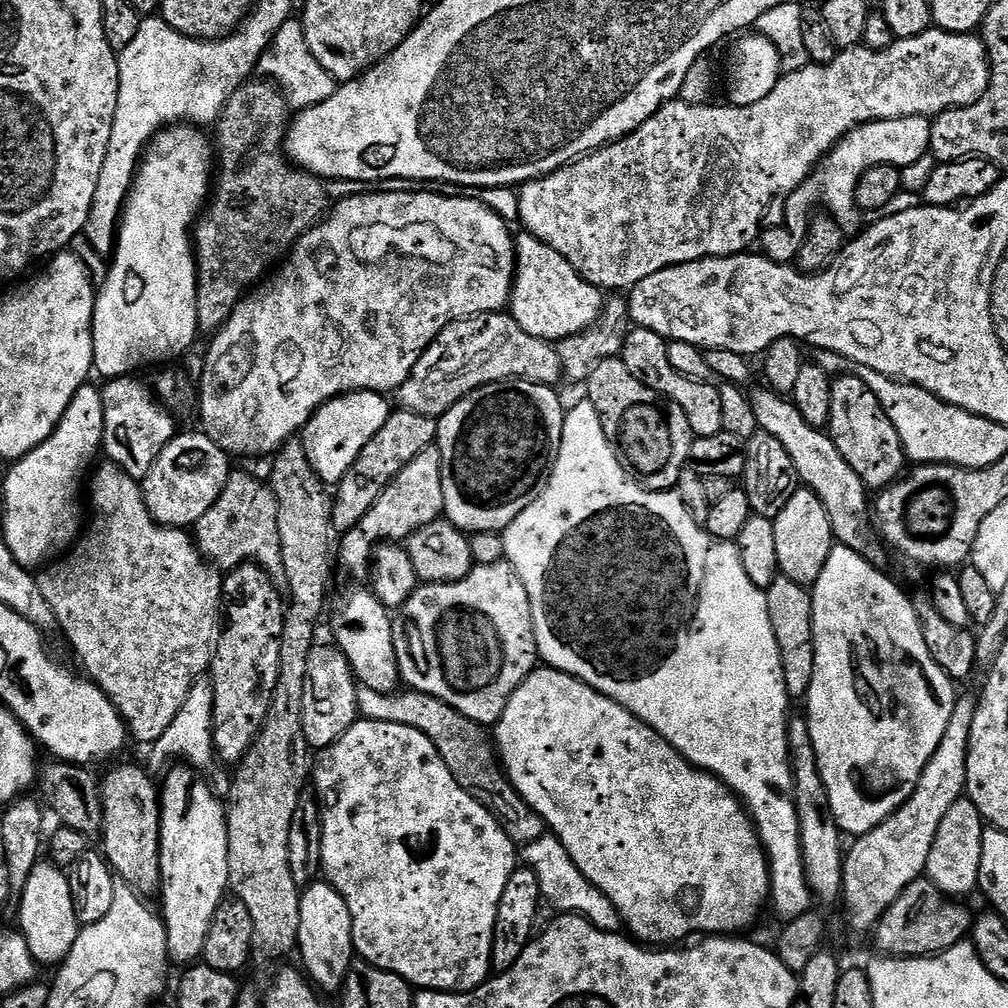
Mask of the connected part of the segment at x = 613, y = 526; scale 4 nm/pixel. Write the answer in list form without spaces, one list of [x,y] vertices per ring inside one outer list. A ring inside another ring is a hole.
[[[580,398],[573,408],[571,405],[565,411],[562,442],[556,450],[546,483],[539,489],[536,499],[530,502],[530,506],[526,506],[526,510],[522,510],[522,514],[518,514],[518,518],[514,518],[514,522],[510,522],[510,526],[504,529],[502,535],[507,563],[511,564],[518,574],[522,586],[526,586],[539,659],[547,667],[575,676],[611,703],[613,700],[614,703],[621,704],[626,711],[633,712],[639,723],[653,728],[670,747],[677,748],[688,763],[718,777],[727,788],[732,789],[742,801],[748,815],[752,817],[756,831],[760,834],[760,843],[768,855],[772,888],[770,902],[782,918],[781,921],[788,923],[811,911],[814,897],[805,878],[796,802],[794,800],[788,804],[788,773],[793,771],[793,762],[788,749],[790,699],[786,682],[783,681],[782,658],[779,656],[778,642],[775,640],[774,628],[767,612],[765,589],[756,588],[754,582],[747,577],[737,545],[714,539],[707,530],[694,522],[694,518],[687,512],[686,506],[675,491],[651,492],[649,488],[640,487],[621,464],[616,449],[602,430],[598,410],[594,410],[587,398]]]

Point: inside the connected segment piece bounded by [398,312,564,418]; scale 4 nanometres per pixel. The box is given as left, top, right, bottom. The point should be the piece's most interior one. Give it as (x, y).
(489, 348)

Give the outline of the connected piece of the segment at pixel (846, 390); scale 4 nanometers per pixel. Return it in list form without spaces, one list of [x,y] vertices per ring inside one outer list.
[[[859,374],[848,375],[837,375],[831,381],[832,393],[827,427],[837,450],[842,454],[842,458],[846,458],[854,474],[858,474],[864,487],[869,490],[883,490],[905,475],[906,457],[902,438],[898,438],[894,422],[890,422],[888,415],[882,410],[882,402],[874,398],[874,390],[870,390],[870,386],[862,382]]]

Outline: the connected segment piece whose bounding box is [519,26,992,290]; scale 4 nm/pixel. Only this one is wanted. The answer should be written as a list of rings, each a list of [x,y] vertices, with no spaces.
[[[935,26],[928,29],[928,31],[918,34],[914,38],[906,38],[905,40],[893,39],[892,44],[888,48],[869,48],[867,46],[857,46],[854,48],[845,48],[837,51],[835,58],[829,64],[814,64],[811,62],[805,63],[804,67],[789,71],[787,74],[781,75],[780,81],[774,86],[774,90],[770,90],[770,94],[766,94],[766,98],[761,100],[753,100],[751,102],[741,103],[739,106],[728,106],[732,108],[719,108],[716,102],[709,102],[706,104],[688,104],[685,100],[679,98],[669,100],[660,109],[650,117],[646,122],[642,122],[642,126],[638,126],[636,132],[631,132],[628,136],[623,136],[622,139],[614,141],[612,144],[605,144],[604,147],[599,148],[597,152],[589,152],[586,156],[581,156],[579,160],[574,160],[572,163],[566,165],[564,168],[559,168],[556,172],[551,172],[548,176],[541,176],[539,180],[532,180],[529,184],[523,185],[519,189],[520,192],[520,220],[525,224],[527,231],[531,235],[536,236],[546,246],[550,246],[554,250],[558,250],[558,254],[562,254],[566,258],[566,262],[570,262],[573,270],[580,275],[588,284],[592,284],[595,288],[607,290],[607,288],[616,288],[612,290],[631,290],[638,282],[642,282],[642,278],[650,278],[650,274],[658,274],[658,270],[666,270],[675,264],[685,264],[686,262],[694,262],[695,260],[706,260],[710,256],[734,256],[737,254],[744,254],[749,251],[748,248],[752,243],[757,243],[758,237],[761,235],[762,227],[760,223],[764,220],[764,215],[768,212],[768,207],[771,206],[772,200],[787,198],[792,195],[795,188],[800,188],[808,181],[809,176],[812,175],[817,164],[823,160],[825,154],[838,143],[847,132],[853,132],[858,126],[869,124],[875,120],[893,120],[894,118],[906,118],[907,116],[926,116],[935,118],[941,116],[946,110],[951,108],[965,108],[974,102],[978,102],[978,98],[982,98],[982,94],[988,89],[988,81],[992,78],[992,69],[988,58],[988,49],[984,47],[983,39],[976,34],[965,34],[963,32],[944,32],[941,28]]]

